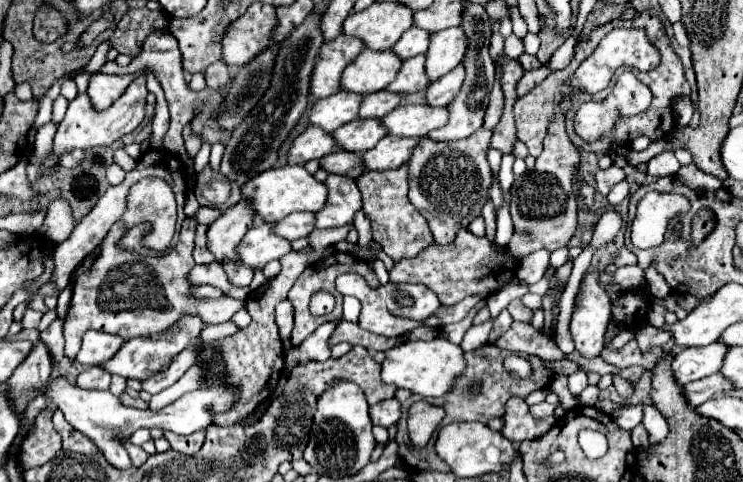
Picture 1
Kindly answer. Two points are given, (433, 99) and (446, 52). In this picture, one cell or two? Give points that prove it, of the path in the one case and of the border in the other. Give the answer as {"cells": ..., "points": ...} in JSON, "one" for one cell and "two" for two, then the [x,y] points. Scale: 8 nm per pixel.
{"cells":"two","points":[[430,82],[435,82],[435,80],[446,76],[453,68],[463,63]]}

